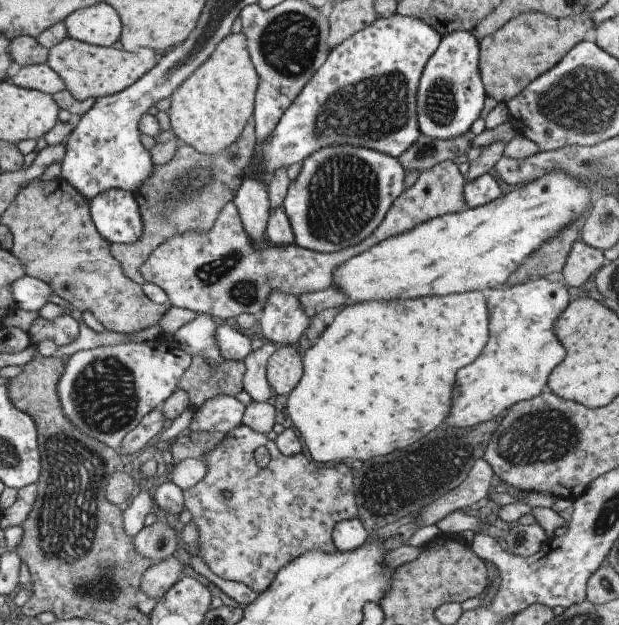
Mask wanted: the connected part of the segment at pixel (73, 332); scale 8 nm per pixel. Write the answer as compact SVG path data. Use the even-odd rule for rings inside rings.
M70 315L60 316L51 321L38 318L28 330L28 337L32 344L42 339L50 339L56 346L69 344L76 339L79 332L79 324Z

